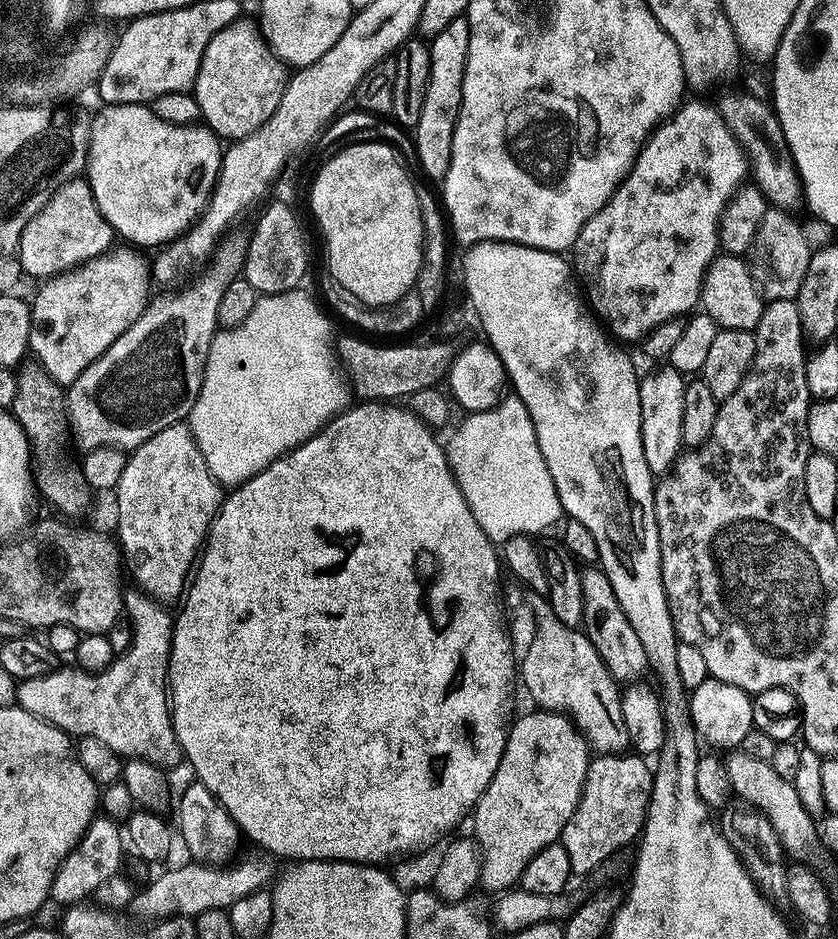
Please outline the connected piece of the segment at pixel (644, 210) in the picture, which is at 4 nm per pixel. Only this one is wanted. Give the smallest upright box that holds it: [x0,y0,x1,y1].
[574,100,749,341]

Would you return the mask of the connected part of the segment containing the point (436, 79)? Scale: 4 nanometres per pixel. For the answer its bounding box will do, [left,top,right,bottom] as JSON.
[414,16,470,181]

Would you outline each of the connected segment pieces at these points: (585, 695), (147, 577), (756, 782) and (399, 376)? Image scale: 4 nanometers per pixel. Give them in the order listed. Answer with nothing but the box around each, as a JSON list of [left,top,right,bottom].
[[519,594,629,754],[114,422,222,601],[724,750,820,865],[334,336,454,402]]

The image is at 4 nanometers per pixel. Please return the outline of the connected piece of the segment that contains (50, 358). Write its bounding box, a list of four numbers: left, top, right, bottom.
[28,247,150,386]

